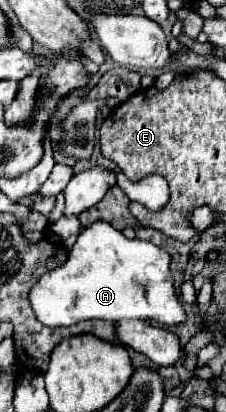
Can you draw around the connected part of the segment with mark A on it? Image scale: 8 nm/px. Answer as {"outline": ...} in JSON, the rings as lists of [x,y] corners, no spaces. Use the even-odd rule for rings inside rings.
{"outline":[[[97,221],[79,231],[67,261],[39,279],[29,301],[47,327],[67,327],[83,319],[145,319],[171,327],[185,321],[185,311],[175,295],[169,261],[169,253],[151,241],[131,241],[111,223]]]}

